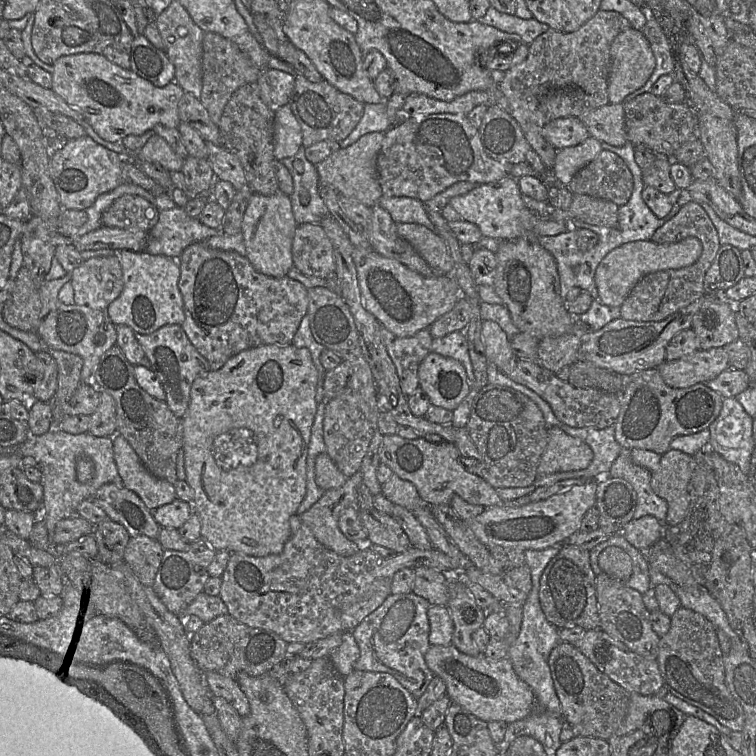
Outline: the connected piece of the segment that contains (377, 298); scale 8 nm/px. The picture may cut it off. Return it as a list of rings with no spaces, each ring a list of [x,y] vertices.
[[[353,248],[352,260],[363,307],[395,336],[411,337],[420,330],[429,329],[438,318],[452,310],[461,297],[461,289],[452,275],[422,276],[372,248]]]

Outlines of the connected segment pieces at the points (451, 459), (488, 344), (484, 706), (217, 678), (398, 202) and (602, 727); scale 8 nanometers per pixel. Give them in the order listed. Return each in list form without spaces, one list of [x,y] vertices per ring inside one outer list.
[[[398,434],[384,435],[379,448],[380,463],[388,466],[393,473],[403,480],[411,482],[417,489],[420,498],[428,505],[450,504],[454,495],[458,495],[466,502],[491,506],[520,507],[530,503],[529,495],[517,499],[504,500],[497,490],[487,481],[469,472],[460,460],[459,451],[455,443],[432,443],[422,437],[406,439]]]
[[[483,320],[481,334],[488,361],[505,371],[511,360],[517,357],[511,348],[509,337],[491,320]]]
[[[431,645],[424,655],[428,668],[446,684],[446,695],[485,722],[502,721],[511,724],[537,710],[531,688],[515,673],[509,658],[492,660],[483,655],[469,656],[455,646]]]
[[[214,671],[204,672],[207,685],[213,696],[227,700],[241,717],[250,713],[250,704],[236,678],[221,675]]]
[[[382,197],[378,206],[391,215],[395,223],[414,223],[436,232],[422,201],[409,197]]]
[[[560,641],[550,652],[548,665],[562,714],[575,736],[610,739],[627,714],[630,693],[600,672],[572,643]]]

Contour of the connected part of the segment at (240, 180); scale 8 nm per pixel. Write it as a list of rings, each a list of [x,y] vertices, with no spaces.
[[[206,142],[207,158],[219,180],[230,182],[238,191],[248,186],[246,173],[237,156],[224,145]]]

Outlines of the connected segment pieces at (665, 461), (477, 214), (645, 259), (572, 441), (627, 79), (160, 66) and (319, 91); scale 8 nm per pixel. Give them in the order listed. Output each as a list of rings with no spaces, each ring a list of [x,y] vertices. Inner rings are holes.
[[[670,449],[661,455],[658,469],[651,472],[651,488],[668,506],[664,520],[666,526],[681,523],[688,514],[690,507],[688,484],[693,469],[693,456]]]
[[[506,177],[497,183],[480,184],[464,195],[451,198],[449,204],[463,220],[476,224],[484,237],[498,240],[514,239],[531,231],[538,236],[556,236],[571,226],[568,222],[541,219],[532,213],[525,205],[514,177]]]
[[[696,237],[668,244],[651,240],[625,243],[609,252],[599,263],[595,282],[600,302],[611,307],[620,307],[633,287],[645,275],[657,271],[680,269],[694,264],[702,254],[702,243]]]
[[[549,427],[548,444],[540,459],[537,473],[582,470],[589,466],[592,459],[593,451],[584,441],[568,435],[559,427]]]
[[[628,28],[612,42],[610,48],[610,73],[608,79],[608,98],[613,104],[623,103],[628,95],[641,88],[655,69],[656,61],[651,45],[642,31]]]
[[[142,34],[134,37],[130,50],[130,70],[147,79],[156,87],[164,87],[174,81],[175,68],[163,50],[156,48]]]
[[[301,74],[294,75],[295,85],[289,97],[290,106],[302,129],[302,146],[307,148],[320,141],[340,142],[354,130],[361,120],[365,104],[335,88],[326,80],[310,82]]]

